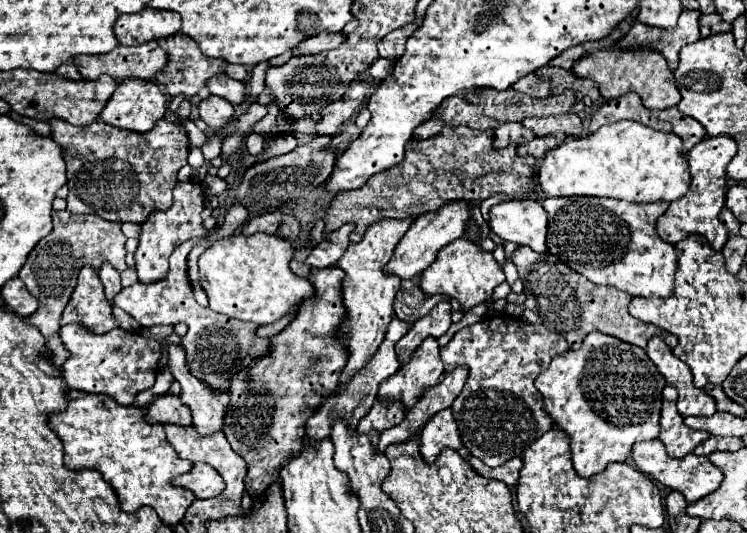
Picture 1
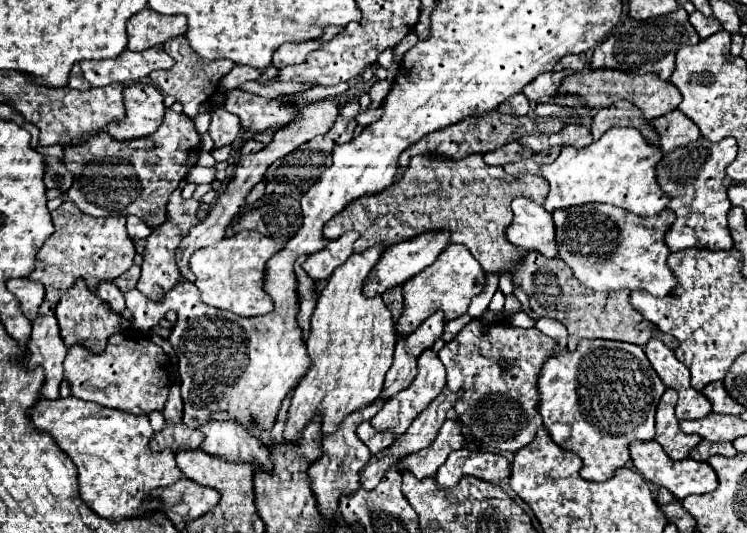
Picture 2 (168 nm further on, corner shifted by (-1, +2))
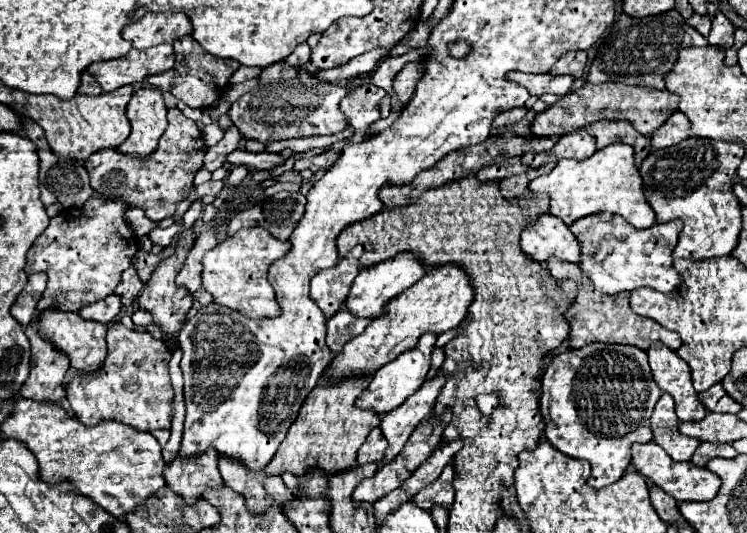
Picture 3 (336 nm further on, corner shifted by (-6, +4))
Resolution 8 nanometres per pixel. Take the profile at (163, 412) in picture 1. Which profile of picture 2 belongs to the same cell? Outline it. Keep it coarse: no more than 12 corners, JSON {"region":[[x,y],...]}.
{"region":[[167,423],[155,431],[153,451],[197,449],[199,429]]}

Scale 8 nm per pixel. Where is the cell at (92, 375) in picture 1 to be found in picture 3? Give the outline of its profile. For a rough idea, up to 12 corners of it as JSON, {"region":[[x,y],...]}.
{"region":[[114,323],[66,397],[86,427],[170,429],[170,349]]}

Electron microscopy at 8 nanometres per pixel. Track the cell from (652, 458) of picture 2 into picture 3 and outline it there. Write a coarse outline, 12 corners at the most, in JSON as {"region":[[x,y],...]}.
{"region":[[654,441],[632,445],[632,463],[682,501],[710,501],[720,477],[672,461]]}

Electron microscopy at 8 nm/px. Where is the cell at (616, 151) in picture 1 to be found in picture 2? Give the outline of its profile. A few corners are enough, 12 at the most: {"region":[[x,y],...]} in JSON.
{"region":[[613,127],[541,165],[543,207],[599,201],[651,217],[661,147]]}

